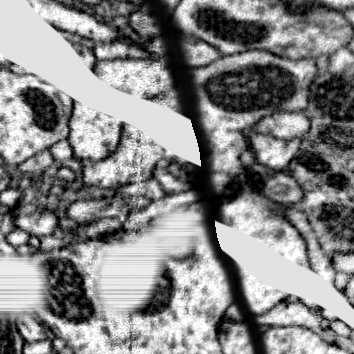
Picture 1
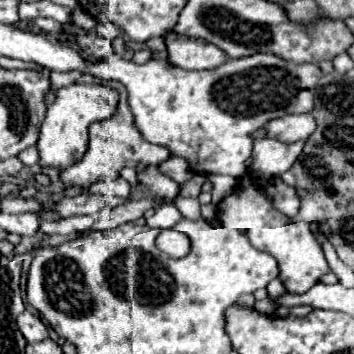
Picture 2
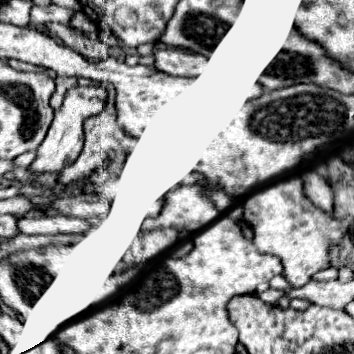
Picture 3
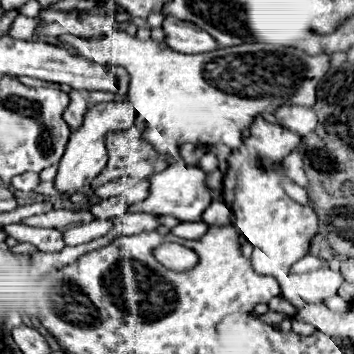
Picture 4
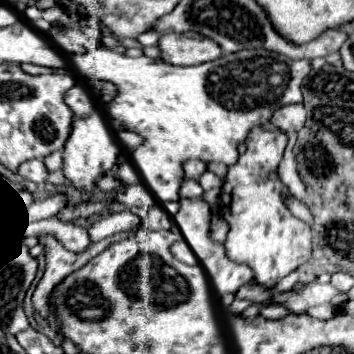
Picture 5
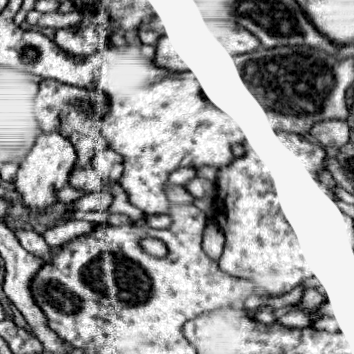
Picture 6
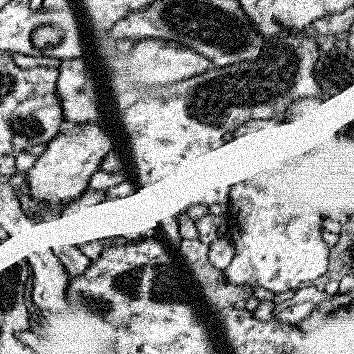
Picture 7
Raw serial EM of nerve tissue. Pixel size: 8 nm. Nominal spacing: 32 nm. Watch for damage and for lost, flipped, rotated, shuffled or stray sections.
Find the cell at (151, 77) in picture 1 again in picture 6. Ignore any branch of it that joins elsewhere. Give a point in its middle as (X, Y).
(48, 168)

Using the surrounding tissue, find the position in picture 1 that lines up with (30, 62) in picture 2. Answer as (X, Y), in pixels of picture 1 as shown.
(74, 35)

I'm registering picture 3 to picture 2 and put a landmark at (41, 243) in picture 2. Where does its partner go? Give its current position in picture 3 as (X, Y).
(20, 241)

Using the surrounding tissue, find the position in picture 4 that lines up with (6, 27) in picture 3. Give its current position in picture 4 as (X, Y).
(10, 44)

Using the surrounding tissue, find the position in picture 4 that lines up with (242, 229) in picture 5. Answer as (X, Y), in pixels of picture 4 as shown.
(248, 220)

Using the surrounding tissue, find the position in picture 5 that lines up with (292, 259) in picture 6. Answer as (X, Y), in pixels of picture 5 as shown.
(292, 248)

